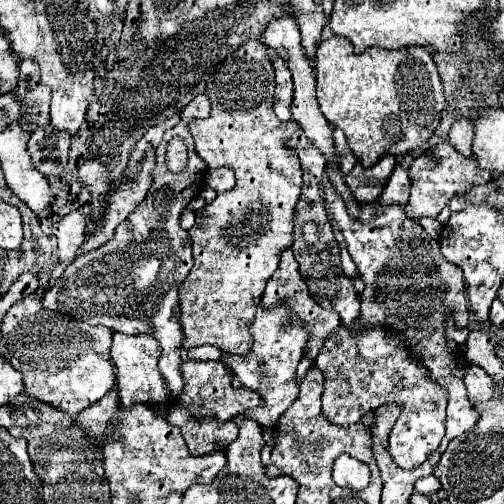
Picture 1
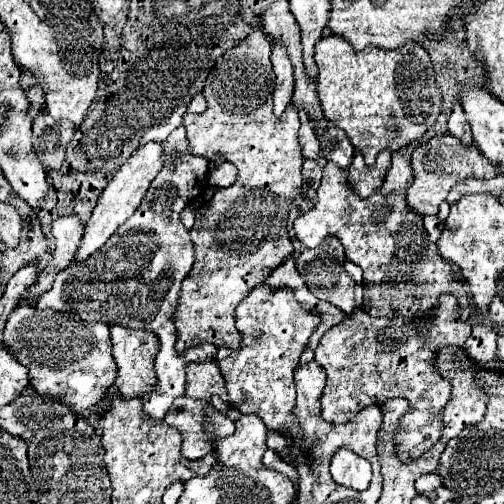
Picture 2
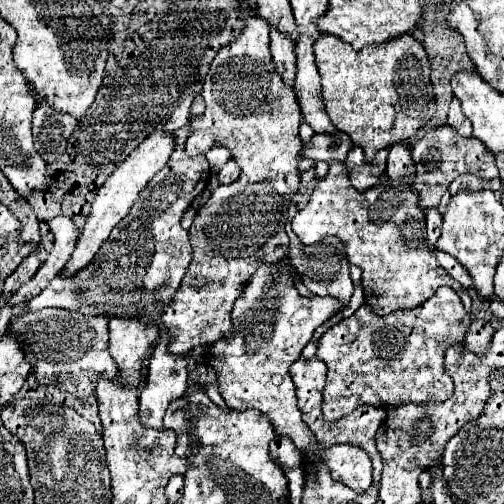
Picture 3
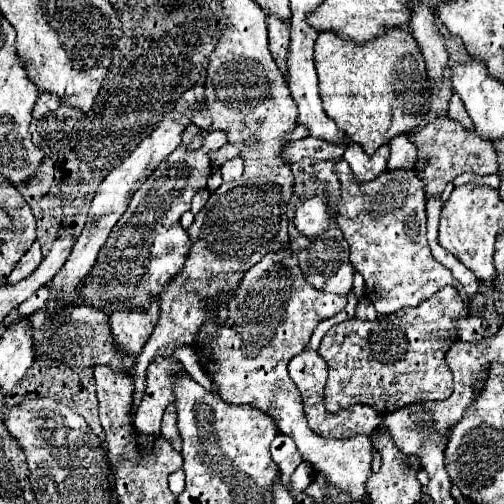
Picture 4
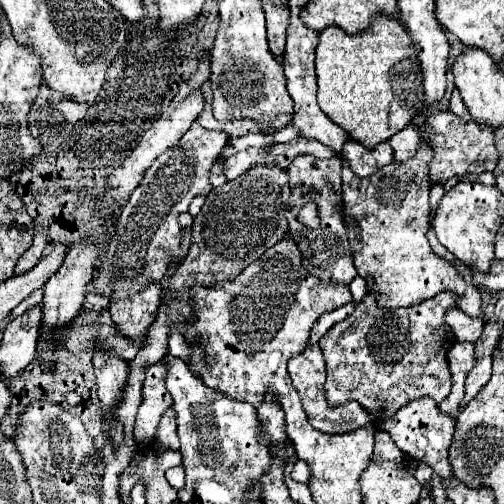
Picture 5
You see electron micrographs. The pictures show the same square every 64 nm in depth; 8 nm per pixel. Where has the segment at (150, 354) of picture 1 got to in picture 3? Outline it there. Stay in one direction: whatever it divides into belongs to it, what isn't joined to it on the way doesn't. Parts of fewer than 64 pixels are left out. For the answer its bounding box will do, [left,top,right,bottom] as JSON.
[110,316,158,384]

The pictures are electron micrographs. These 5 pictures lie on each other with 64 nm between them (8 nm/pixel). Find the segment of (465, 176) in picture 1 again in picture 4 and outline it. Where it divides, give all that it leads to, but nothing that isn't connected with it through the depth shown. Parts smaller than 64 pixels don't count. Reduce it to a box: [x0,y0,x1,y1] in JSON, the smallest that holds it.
[414,116,498,196]

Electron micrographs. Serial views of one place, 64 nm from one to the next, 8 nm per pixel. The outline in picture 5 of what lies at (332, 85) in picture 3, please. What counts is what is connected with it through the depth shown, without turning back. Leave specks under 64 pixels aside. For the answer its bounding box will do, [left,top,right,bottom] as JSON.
[316,14,424,148]

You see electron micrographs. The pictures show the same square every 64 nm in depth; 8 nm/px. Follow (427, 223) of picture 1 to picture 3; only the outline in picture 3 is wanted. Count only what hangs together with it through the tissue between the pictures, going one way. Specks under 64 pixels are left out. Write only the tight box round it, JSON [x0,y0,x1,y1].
[425,208,442,246]

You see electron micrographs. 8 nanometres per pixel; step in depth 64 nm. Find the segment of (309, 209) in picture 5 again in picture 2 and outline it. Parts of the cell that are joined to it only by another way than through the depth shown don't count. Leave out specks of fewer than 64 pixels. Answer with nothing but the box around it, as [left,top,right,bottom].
[294,162,470,320]

